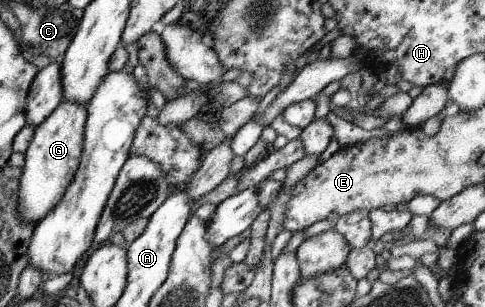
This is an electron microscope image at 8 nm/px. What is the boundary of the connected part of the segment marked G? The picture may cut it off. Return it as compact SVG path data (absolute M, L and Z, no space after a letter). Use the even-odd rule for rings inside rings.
M61 101L48 117L33 128L33 134L24 154L21 168L17 209L23 223L33 221L35 226L59 201L72 181L83 146L87 111L79 103Z

